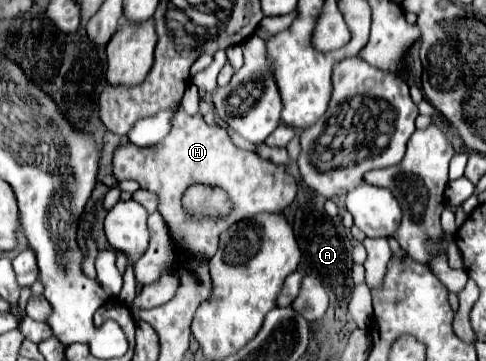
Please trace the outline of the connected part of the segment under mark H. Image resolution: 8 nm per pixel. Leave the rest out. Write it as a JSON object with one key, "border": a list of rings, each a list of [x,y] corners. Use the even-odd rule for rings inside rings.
{"border":[[[179,109],[171,119],[171,131],[155,145],[137,147],[133,143],[119,145],[113,151],[113,177],[117,181],[133,179],[143,189],[159,197],[159,213],[163,215],[173,237],[177,253],[211,259],[217,249],[219,233],[231,223],[253,217],[255,213],[281,213],[297,195],[297,181],[285,171],[283,165],[269,163],[251,151],[235,147],[225,129],[205,123],[201,115],[187,115]],[[191,185],[219,187],[227,193],[233,209],[227,217],[195,219],[183,211],[183,193]]]}

